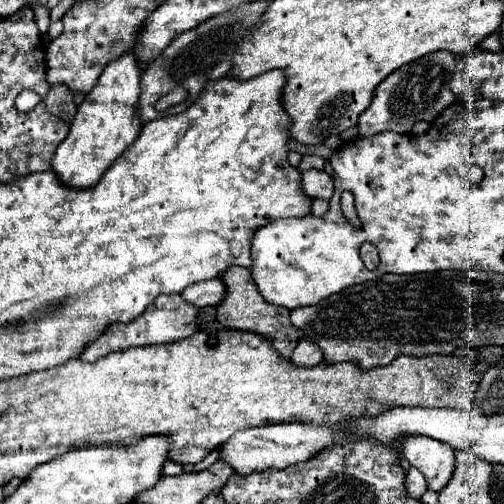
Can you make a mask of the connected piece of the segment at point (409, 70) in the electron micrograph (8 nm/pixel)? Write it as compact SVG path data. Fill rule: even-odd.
M436 51L402 65L376 87L370 107L358 117L358 135L370 137L382 131L410 133L414 123L418 121L432 123L436 119L436 93L438 93L438 115L454 101L454 93L448 87L454 73L456 73L456 61L454 55L448 51Z

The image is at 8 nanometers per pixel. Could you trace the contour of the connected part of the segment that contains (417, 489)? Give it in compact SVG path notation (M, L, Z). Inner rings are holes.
M414 467L406 473L404 485L406 485L406 495L412 497L412 499L420 499L424 495L424 491L426 491L424 475L418 469L414 469Z

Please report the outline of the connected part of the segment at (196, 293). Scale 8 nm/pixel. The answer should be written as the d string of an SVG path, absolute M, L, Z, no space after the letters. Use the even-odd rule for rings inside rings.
M210 279L210 281L198 281L196 285L190 285L188 289L184 289L182 297L190 303L194 303L196 307L216 307L222 303L224 299L224 281L218 279Z

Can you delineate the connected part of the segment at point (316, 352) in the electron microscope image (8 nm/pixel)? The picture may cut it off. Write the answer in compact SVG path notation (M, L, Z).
M302 339L302 341L298 341L298 345L292 353L292 361L294 361L294 365L300 365L300 367L314 367L322 361L322 351L316 345L312 345L312 341Z

